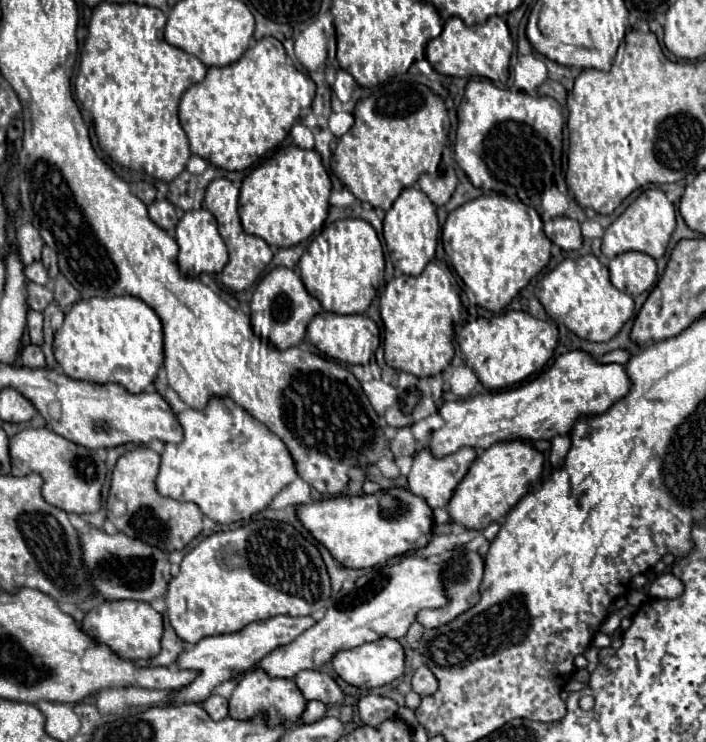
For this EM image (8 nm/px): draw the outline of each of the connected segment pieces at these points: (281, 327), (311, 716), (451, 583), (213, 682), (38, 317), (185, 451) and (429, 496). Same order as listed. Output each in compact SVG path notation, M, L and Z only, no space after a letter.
M287 267L271 269L257 285L251 299L251 325L253 331L275 345L277 349L287 349L299 345L305 337L307 323L321 311L321 303L311 297L301 281L301 277Z
M309 701L309 703L307 703L307 709L305 709L303 717L301 717L301 721L303 721L303 723L319 721L319 719L323 719L325 711L327 711L327 707L325 707L323 703L319 703L319 701Z
M463 545L447 551L443 555L445 565L441 569L441 581L443 581L443 591L445 591L445 597L447 597L447 605L439 607L439 609L421 609L417 613L417 621L425 627L425 629L433 629L433 627L439 627L439 625L445 625L449 621L453 621L457 615L465 613L467 609L471 609L477 601L479 601L479 583L481 583L481 577L483 577L483 557L477 553L477 551L471 551Z
M275 615L267 621L255 621L251 625L247 625L245 629L237 631L237 633L229 633L229 635L215 635L215 637L205 637L201 639L197 645L187 647L179 659L177 659L177 667L179 669L193 669L199 671L199 677L189 685L179 689L175 695L177 701L185 701L185 703L201 703L205 701L211 691L233 679L233 675L245 673L247 669L251 669L251 665L255 665L259 659L263 659L267 653L271 653L273 649L281 647L281 645L289 645L293 639L297 639L303 631L307 631L309 627L315 625L313 617L287 617L287 615Z
M29 311L27 315L29 339L33 345L43 345L43 315L37 311Z
M211 399L203 411L187 409L177 415L185 431L185 439L175 445L167 443L161 453L161 467L157 475L157 491L177 501L193 501L201 511L221 525L249 519L251 515L267 509L283 487L297 479L297 467L285 443L273 435L265 425L255 421L247 411L237 407L231 399Z
M423 447L421 451L417 451L415 459L413 459L413 465L411 465L411 471L407 475L409 479L409 491L413 495L419 495L423 497L431 509L437 509L437 507L447 507L447 503L451 501L453 493L455 493L455 487L465 479L467 471L469 471L469 465L473 465L477 453L475 449L459 449L457 453L453 455L445 455L445 457L435 457L431 453L429 447Z

